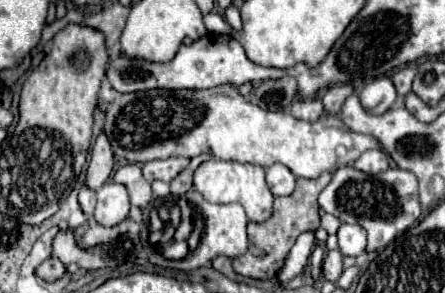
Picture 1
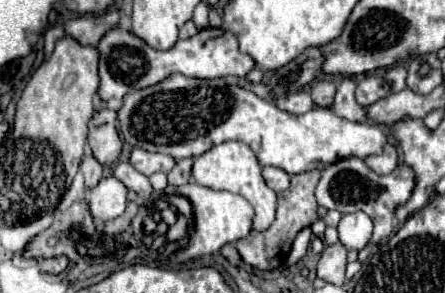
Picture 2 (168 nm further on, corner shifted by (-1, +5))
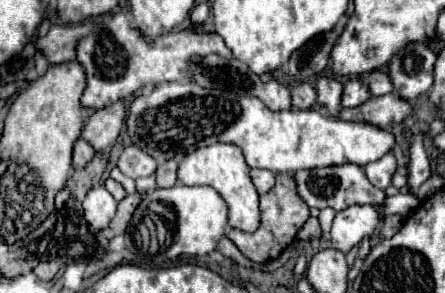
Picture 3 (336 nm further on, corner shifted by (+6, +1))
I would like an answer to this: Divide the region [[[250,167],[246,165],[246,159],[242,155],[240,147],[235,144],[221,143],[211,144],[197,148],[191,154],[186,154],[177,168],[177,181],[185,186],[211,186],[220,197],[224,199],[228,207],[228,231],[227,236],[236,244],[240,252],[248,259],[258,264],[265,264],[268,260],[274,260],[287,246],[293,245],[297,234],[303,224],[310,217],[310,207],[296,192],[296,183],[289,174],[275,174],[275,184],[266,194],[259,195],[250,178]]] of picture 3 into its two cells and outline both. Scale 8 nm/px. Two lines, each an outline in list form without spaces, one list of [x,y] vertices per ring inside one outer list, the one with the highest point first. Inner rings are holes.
[[[218,142],[186,154],[177,168],[177,181],[185,186],[211,186],[228,207],[228,229],[237,228],[251,233],[260,226],[260,208],[259,194],[252,184],[250,169],[240,147]]]
[[[275,174],[275,184],[266,194],[259,195],[260,226],[256,231],[243,232],[237,228],[228,229],[227,236],[236,244],[240,252],[258,264],[274,260],[287,246],[293,245],[303,224],[310,217],[310,207],[296,192],[296,183],[289,174]]]

